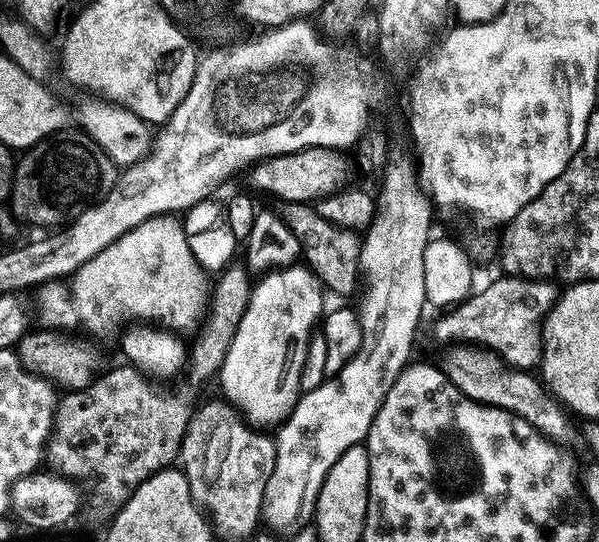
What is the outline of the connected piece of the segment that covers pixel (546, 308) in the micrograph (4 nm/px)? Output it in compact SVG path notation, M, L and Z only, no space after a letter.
M501 275L483 291L474 292L464 302L448 310L437 323L439 338L455 343L476 343L498 353L514 368L531 369L540 364L543 353L543 320L558 300L559 291L547 279L522 275Z

